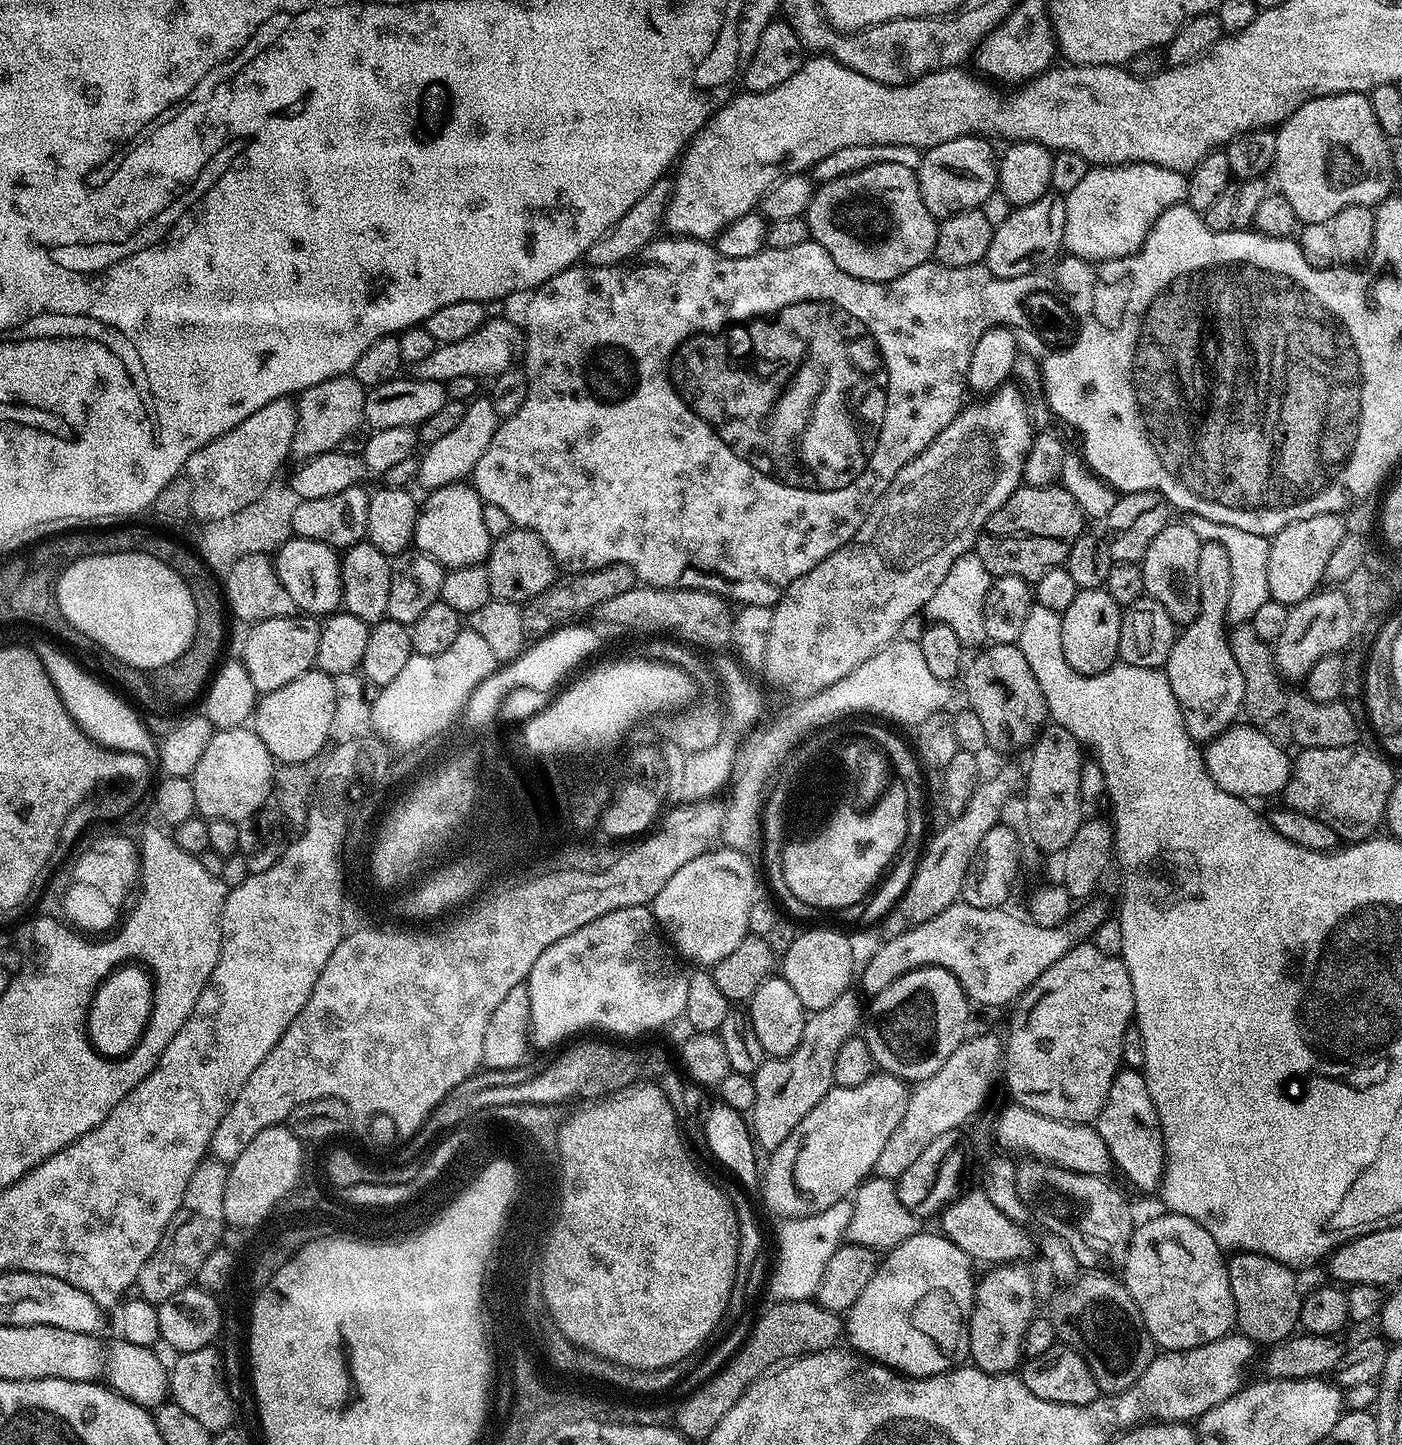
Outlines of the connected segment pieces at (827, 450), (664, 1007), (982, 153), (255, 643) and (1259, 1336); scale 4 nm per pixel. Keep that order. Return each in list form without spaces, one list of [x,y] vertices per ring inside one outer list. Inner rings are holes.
[[[668,234],[663,238],[657,238],[649,242],[637,256],[624,261],[623,264],[614,266],[602,266],[593,268],[591,266],[573,266],[562,270],[554,278],[550,278],[546,283],[541,284],[527,297],[528,305],[524,308],[524,328],[522,324],[522,352],[528,357],[522,361],[522,367],[528,379],[528,393],[526,402],[522,402],[522,410],[514,410],[514,414],[503,417],[497,426],[497,432],[490,444],[486,447],[486,452],[482,458],[478,459],[478,464],[474,466],[470,483],[480,495],[481,500],[490,506],[499,506],[505,514],[512,520],[513,525],[518,528],[528,528],[550,550],[550,554],[555,558],[557,565],[564,564],[573,573],[584,573],[594,571],[596,568],[604,568],[612,563],[626,563],[633,568],[633,574],[641,585],[653,588],[675,588],[683,585],[686,581],[687,587],[706,588],[720,593],[725,598],[731,598],[737,605],[754,605],[772,608],[782,598],[782,594],[794,582],[794,578],[802,578],[818,562],[822,562],[834,550],[838,550],[844,544],[849,544],[854,538],[854,534],[866,522],[866,518],[872,512],[872,508],[882,498],[882,494],[894,482],[898,470],[902,466],[909,464],[914,457],[920,456],[946,426],[965,407],[964,392],[968,382],[968,367],[970,366],[970,354],[974,346],[978,346],[978,338],[986,334],[986,330],[1001,326],[1011,326],[1013,329],[1021,330],[1028,324],[1028,299],[1036,296],[1043,286],[1044,280],[1040,277],[1039,271],[1031,272],[1018,278],[998,278],[983,263],[974,266],[962,266],[961,268],[948,268],[945,264],[929,262],[922,266],[914,266],[914,270],[906,270],[898,278],[882,282],[870,282],[862,278],[854,278],[850,274],[843,272],[826,254],[826,250],[817,240],[808,239],[802,242],[802,246],[790,246],[790,250],[774,250],[765,247],[763,252],[750,254],[750,258],[726,258],[718,254],[711,243],[702,240],[693,240],[691,236],[681,236],[679,234]]]
[[[630,906],[602,914],[594,922],[586,922],[586,926],[574,930],[574,934],[558,938],[554,946],[542,950],[542,958],[534,962],[526,981],[530,994],[531,1043],[535,1047],[537,1044],[540,1048],[552,1048],[591,1028],[609,1032],[612,1038],[640,1036],[643,1032],[656,1032],[676,1019],[679,1021],[686,1010],[688,976],[675,959],[648,906]]]
[[[980,134],[959,136],[950,142],[927,149],[921,155],[920,166],[915,169],[916,181],[922,190],[926,210],[937,218],[953,216],[979,208],[998,188],[998,156]]]
[[[297,614],[286,618],[266,618],[247,629],[242,663],[246,666],[246,674],[250,674],[250,682],[254,682],[257,693],[278,690],[278,686],[294,682],[298,674],[313,671],[318,654],[320,626],[319,619],[307,614]]]
[[[1236,1250],[1227,1257],[1228,1277],[1230,1278],[1230,1294],[1234,1294],[1234,1306],[1236,1307],[1236,1328],[1239,1335],[1249,1336],[1252,1343],[1257,1346],[1275,1346],[1287,1340],[1297,1331],[1300,1323],[1300,1302],[1302,1291],[1296,1281],[1297,1273],[1287,1264],[1278,1262],[1266,1254],[1257,1252],[1243,1252]]]

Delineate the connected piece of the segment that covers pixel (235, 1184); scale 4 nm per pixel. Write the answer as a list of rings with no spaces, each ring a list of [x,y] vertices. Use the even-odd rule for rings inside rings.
[[[287,1126],[267,1128],[262,1130],[262,1134],[258,1134],[258,1138],[254,1138],[254,1142],[250,1142],[250,1146],[246,1146],[246,1150],[242,1150],[242,1154],[238,1154],[236,1160],[231,1161],[226,1178],[226,1202],[224,1203],[224,1219],[228,1224],[249,1230],[256,1229],[260,1216],[264,1216],[267,1208],[272,1208],[272,1202],[276,1200],[276,1196],[283,1195],[295,1179],[296,1168],[299,1168],[299,1148],[296,1147],[299,1141],[301,1140]]]

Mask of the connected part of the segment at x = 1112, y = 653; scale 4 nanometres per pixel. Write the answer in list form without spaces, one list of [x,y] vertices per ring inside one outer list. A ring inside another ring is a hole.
[[[1103,587],[1077,591],[1074,602],[1066,606],[1066,610],[1059,613],[1059,620],[1062,622],[1062,654],[1066,654],[1066,662],[1078,670],[1083,676],[1102,674],[1107,668],[1117,663],[1120,655],[1120,631],[1122,630],[1122,605],[1114,602],[1110,594],[1105,592]]]

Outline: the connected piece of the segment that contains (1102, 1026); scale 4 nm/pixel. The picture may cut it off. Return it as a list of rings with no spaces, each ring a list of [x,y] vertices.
[[[1080,942],[1072,947],[1061,960],[1054,962],[1046,974],[1042,974],[1033,984],[1028,987],[1027,992],[1020,998],[1016,1010],[1016,1018],[1012,1022],[1012,1033],[1006,1037],[1006,1051],[1003,1053],[1003,1083],[1008,1083],[1008,1092],[1013,1101],[1021,1104],[1023,1108],[1034,1110],[1046,1118],[1065,1120],[1071,1124],[1092,1124],[1098,1118],[1106,1098],[1110,1094],[1110,1086],[1114,1082],[1116,1073],[1122,1068],[1122,1044],[1124,1035],[1128,1029],[1133,1027],[1136,1007],[1134,1006],[1134,986],[1130,982],[1130,974],[1120,956],[1102,954],[1090,942]]]

